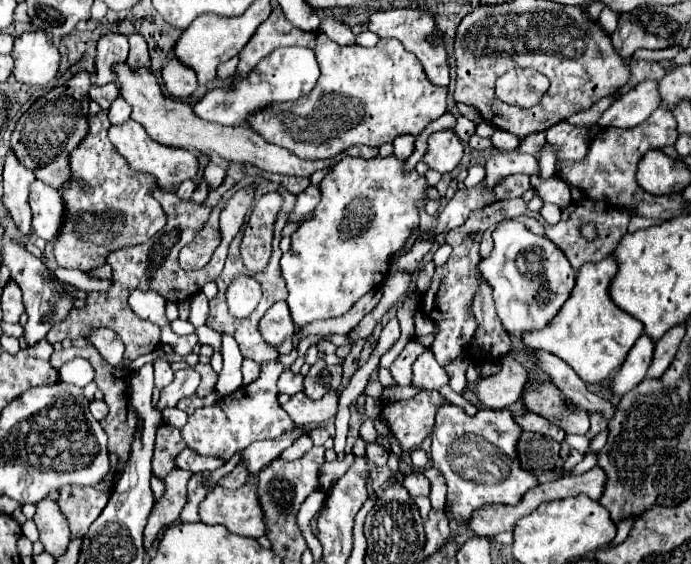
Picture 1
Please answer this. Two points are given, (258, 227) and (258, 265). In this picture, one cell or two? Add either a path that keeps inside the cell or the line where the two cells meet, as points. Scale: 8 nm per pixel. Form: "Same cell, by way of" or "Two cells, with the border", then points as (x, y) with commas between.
Same cell, by way of (267, 246)

